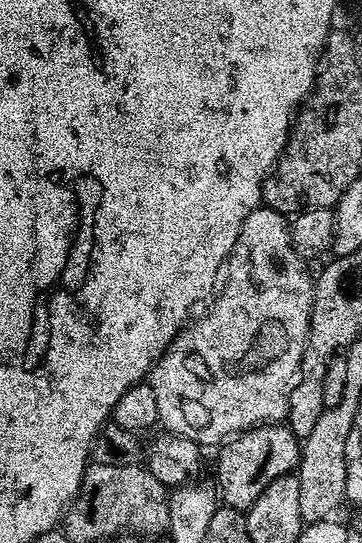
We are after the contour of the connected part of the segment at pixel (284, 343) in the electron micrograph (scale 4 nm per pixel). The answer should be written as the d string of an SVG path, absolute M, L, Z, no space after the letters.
M258 206L248 214L246 221L242 221L242 229L238 233L238 241L234 241L234 249L228 255L226 275L228 284L219 288L218 294L211 300L212 311L208 311L200 320L189 322L172 340L172 344L164 350L159 361L152 365L150 382L154 389L154 401L158 401L158 420L164 423L163 430L181 440L189 439L199 443L201 448L215 448L225 441L237 436L242 431L249 431L251 427L261 425L276 425L287 420L290 393L294 393L294 385L300 380L300 366L304 350L308 344L308 330L310 329L310 313L312 312L312 289L314 286L313 272L308 272L309 264L301 259L300 254L292 247L292 232L290 223L283 215L266 206Z

